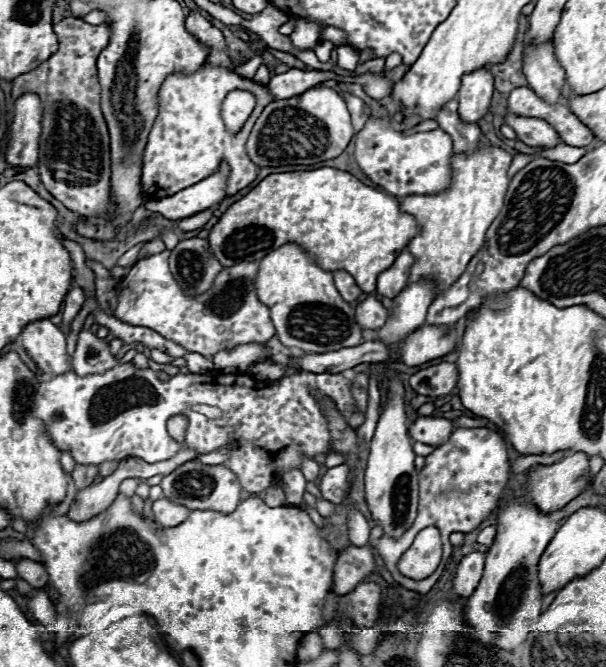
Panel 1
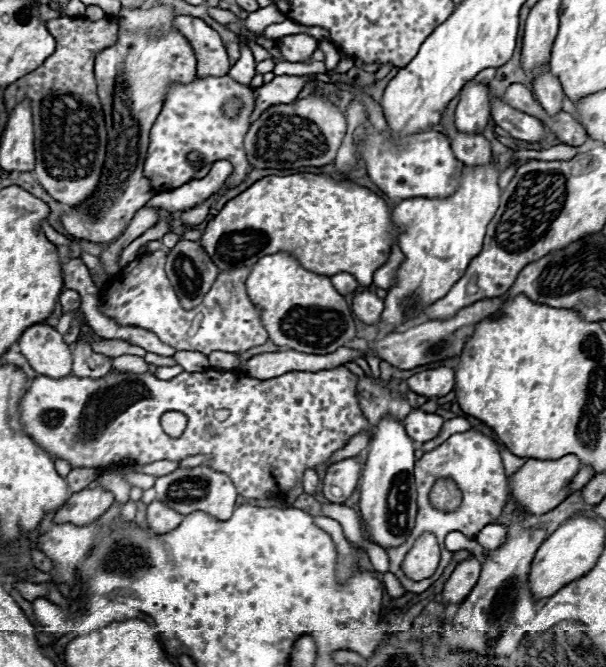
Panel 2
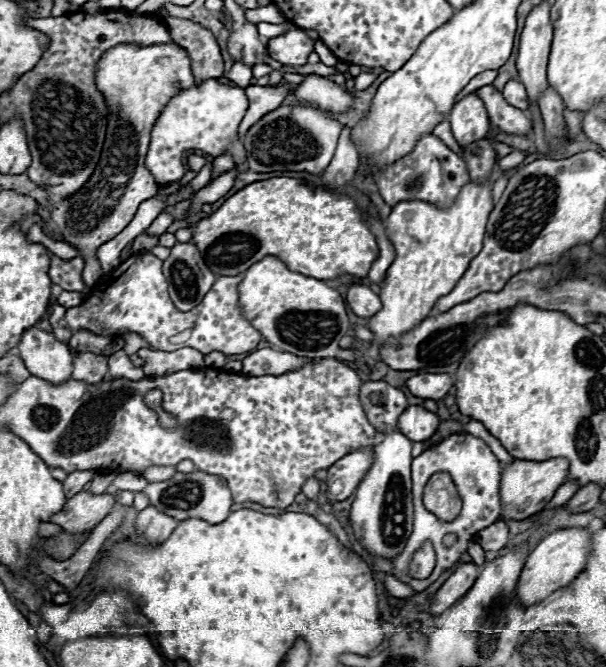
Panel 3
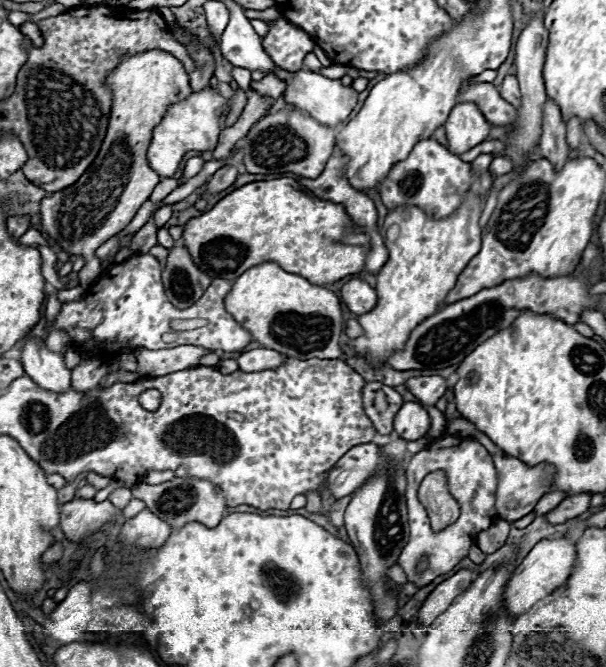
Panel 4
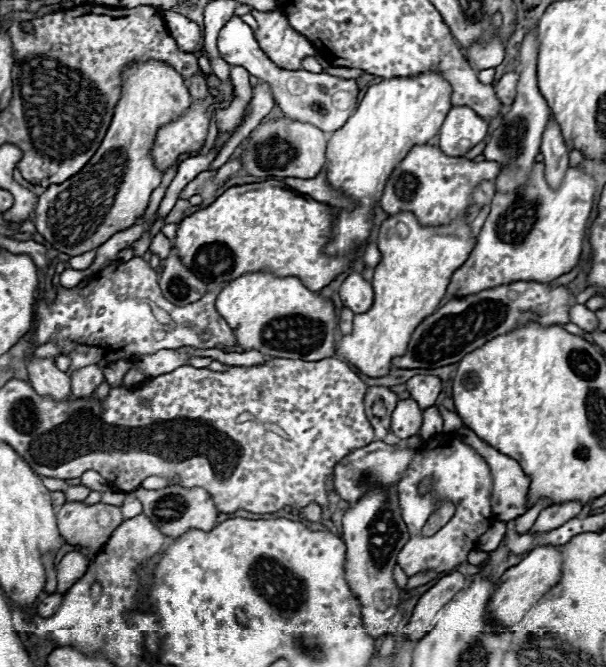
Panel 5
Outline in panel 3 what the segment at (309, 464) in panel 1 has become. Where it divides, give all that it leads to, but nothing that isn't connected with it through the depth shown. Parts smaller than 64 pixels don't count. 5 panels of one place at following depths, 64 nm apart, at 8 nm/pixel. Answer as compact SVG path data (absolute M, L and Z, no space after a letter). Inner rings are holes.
M310 478L310 480L306 482L306 486L302 488L302 492L306 494L308 500L316 502L316 500L318 500L318 494L320 494L320 482L318 482L316 478Z

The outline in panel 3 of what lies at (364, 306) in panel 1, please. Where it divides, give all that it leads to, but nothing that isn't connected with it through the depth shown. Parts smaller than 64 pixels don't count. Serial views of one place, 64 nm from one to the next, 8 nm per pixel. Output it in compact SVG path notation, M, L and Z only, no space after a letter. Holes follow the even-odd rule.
M354 282L346 290L346 304L352 308L352 312L360 318L370 318L380 310L380 298L376 292L372 292L366 284Z

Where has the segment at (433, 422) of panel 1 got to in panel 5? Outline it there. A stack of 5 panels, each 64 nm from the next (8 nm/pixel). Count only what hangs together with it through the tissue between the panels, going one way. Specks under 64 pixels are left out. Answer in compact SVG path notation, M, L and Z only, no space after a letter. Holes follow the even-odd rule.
M408 398L408 400L400 400L392 412L392 426L390 430L398 436L398 438L410 438L414 434L420 432L422 426L422 410L418 408L418 404Z

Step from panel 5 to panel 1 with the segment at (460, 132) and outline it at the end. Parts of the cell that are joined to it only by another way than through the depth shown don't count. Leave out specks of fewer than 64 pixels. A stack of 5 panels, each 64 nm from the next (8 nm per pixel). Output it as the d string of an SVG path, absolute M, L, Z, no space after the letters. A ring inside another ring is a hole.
M484 68L466 74L462 78L462 86L458 90L458 102L460 102L458 114L462 122L478 124L478 120L486 116L490 108L492 90L494 90L494 78Z

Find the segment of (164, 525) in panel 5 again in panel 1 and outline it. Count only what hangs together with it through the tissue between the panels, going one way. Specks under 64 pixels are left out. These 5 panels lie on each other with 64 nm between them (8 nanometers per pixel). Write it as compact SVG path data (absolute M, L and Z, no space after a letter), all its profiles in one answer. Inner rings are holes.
M184 462L178 470L172 474L164 476L162 480L162 496L170 498L170 502L178 502L180 506L186 506L188 510L218 510L222 514L230 514L236 510L240 502L240 484L236 480L236 474L218 464L218 466L208 466L200 462Z

